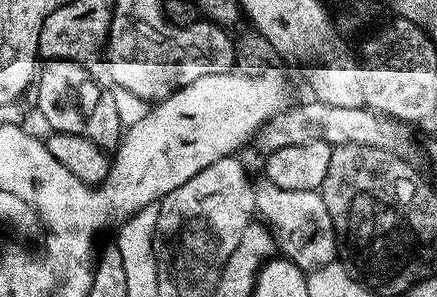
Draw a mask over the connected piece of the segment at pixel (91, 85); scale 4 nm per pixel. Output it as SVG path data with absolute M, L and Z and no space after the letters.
M52 59L43 64L35 84L36 107L40 115L52 126L53 132L85 135L93 141L104 141L108 131L104 122L108 119L108 107L100 96L96 79L87 71L85 64L71 59Z

